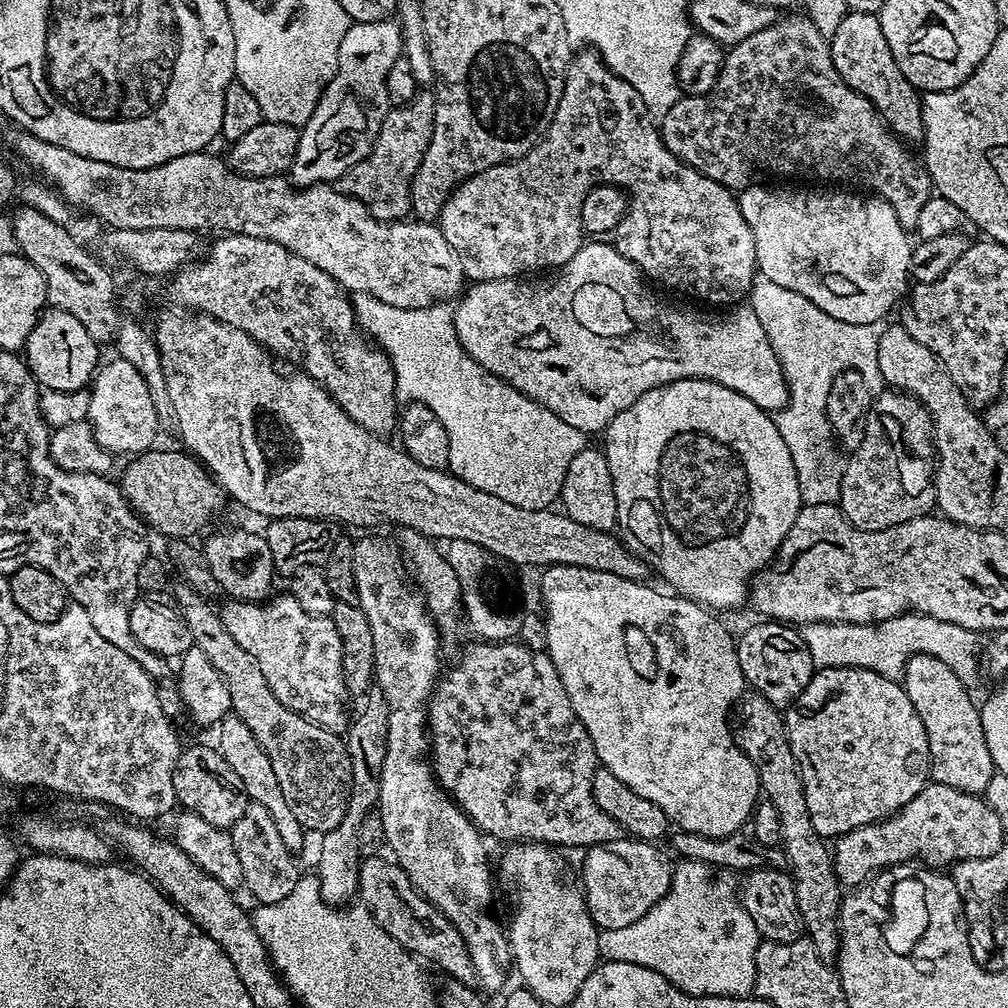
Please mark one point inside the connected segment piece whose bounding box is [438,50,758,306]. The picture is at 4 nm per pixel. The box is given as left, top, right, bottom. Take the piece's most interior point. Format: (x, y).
(685, 230)

